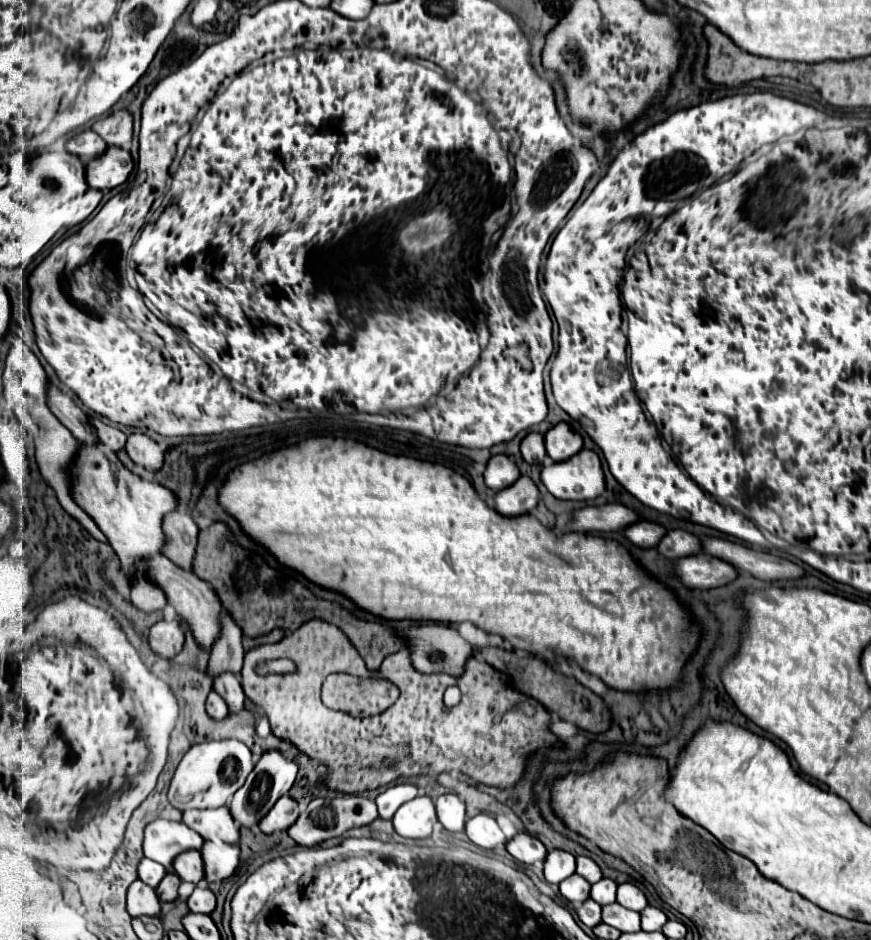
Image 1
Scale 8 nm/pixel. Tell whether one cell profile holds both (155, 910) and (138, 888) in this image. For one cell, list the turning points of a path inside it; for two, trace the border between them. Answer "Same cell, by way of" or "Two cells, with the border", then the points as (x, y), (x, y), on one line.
Same cell, by way of (139, 898)

